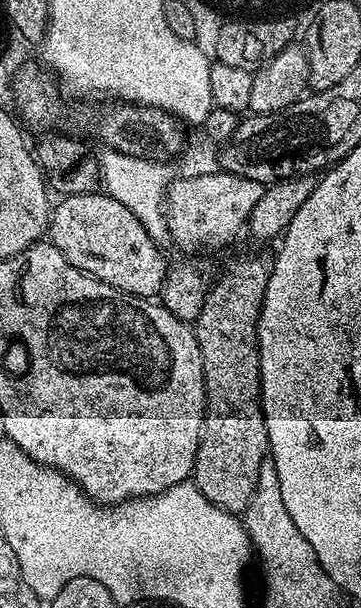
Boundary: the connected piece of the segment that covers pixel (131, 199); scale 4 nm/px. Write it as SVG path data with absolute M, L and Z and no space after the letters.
M106 148L105 154L99 157L100 184L104 192L109 196L119 199L139 223L151 235L153 241L165 243L170 240L169 226L165 219L165 195L169 192L171 182L175 173L168 169L166 162L161 159L146 159L143 157L132 157L126 153L120 153L118 149Z

